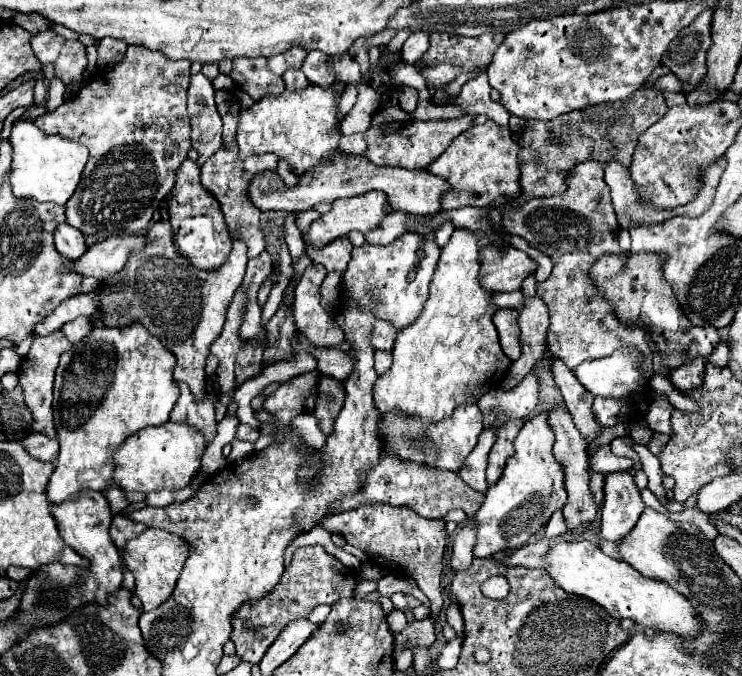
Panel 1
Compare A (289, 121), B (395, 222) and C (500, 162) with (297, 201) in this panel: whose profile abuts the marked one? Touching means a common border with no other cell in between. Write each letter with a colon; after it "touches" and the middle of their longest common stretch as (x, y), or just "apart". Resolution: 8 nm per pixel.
A: touches (320, 162)
B: touches (403, 212)
C: touches (443, 180)

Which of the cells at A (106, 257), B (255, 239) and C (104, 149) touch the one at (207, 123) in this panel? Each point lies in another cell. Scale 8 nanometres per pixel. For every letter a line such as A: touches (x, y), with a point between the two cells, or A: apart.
A: apart
B: touches (221, 137)
C: touches (187, 112)

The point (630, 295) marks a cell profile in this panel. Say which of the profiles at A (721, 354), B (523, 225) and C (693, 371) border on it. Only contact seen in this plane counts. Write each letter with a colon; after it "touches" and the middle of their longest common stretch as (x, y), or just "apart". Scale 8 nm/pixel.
A: touches (713, 349)
B: touches (605, 297)
C: touches (689, 360)

